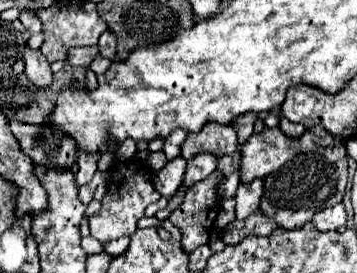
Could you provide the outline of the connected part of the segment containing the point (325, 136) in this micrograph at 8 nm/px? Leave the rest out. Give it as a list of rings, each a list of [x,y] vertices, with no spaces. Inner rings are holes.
[[[277,126],[275,128],[265,128],[259,134],[253,134],[243,146],[241,146],[241,162],[239,162],[239,174],[241,174],[241,184],[251,182],[255,178],[263,178],[269,172],[275,172],[277,168],[281,168],[285,162],[293,160],[297,154],[301,152],[311,152],[317,148],[325,148],[325,146],[335,146],[341,140],[337,136],[331,136],[325,128],[321,126],[313,126],[309,128],[301,138],[287,138]]]

